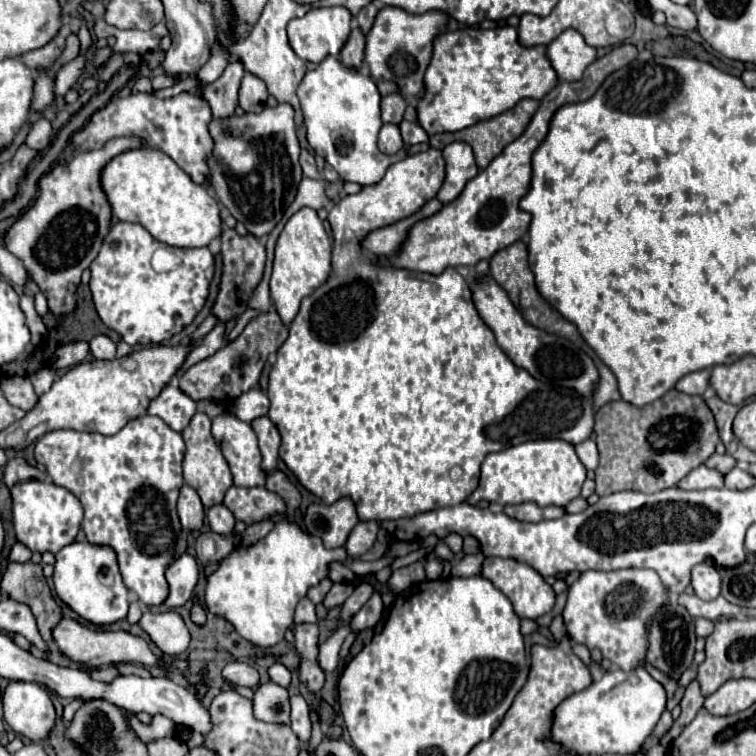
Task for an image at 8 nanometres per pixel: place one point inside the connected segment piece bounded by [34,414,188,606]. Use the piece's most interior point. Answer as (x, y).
(128, 483)

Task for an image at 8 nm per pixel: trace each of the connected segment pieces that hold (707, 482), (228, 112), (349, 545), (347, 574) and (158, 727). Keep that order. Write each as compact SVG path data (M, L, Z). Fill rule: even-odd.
M704 464L692 470L684 480L678 484L684 490L704 490L704 488L722 488L724 476L712 468L706 468Z
M240 62L228 64L224 74L216 82L200 88L204 100L208 100L212 108L214 118L234 116L234 110L238 108L238 90L242 76L244 76L244 68Z
M358 522L356 528L350 532L348 540L346 540L346 552L350 558L358 558L362 554L366 554L374 540L376 540L376 532L378 532L378 522Z
M340 562L332 564L328 576L330 576L334 582L352 582L352 580L356 578L356 574L354 574L346 564L340 564Z
M122 710L122 712L124 712L126 720L130 722L132 730L138 734L138 738L140 738L142 742L156 740L156 738L164 738L164 736L172 736L174 730L176 730L176 724L174 724L172 720L168 720L166 716L154 716L152 724L146 726L146 724L142 724L142 722L136 718L136 714L132 714L132 712L128 712L128 710Z

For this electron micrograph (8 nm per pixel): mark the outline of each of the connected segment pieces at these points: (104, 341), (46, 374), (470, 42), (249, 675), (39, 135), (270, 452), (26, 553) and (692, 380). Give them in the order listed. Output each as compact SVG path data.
M94 336L90 340L90 352L96 360L114 360L116 358L116 344L108 336Z
M42 368L42 370L38 370L38 372L34 372L32 376L30 376L30 380L32 380L32 384L34 384L34 392L40 396L40 394L44 394L44 392L48 392L50 390L50 386L52 386L52 382L54 382L54 378L56 378L56 370L54 368Z
M502 26L494 30L482 30L482 28L460 28L454 32L446 32L436 38L434 42L434 54L432 62L424 76L426 82L426 94L418 102L418 122L428 134L436 132L456 132L462 128L468 128L480 120L494 118L506 110L512 110L522 98L534 98L542 100L552 86L556 86L558 76L552 68L546 46L532 46L526 48L518 42L518 32L512 26Z
M230 662L224 666L222 676L226 682L234 686L246 686L246 688L256 688L260 684L260 674L254 666L244 664L244 662Z
M40 118L40 120L32 126L32 130L30 130L28 138L26 138L26 144L28 144L30 148L34 148L34 150L42 150L42 148L48 146L48 142L50 142L50 120Z
M258 416L256 420L250 422L252 430L258 436L260 442L260 450L262 450L262 464L266 472L272 472L272 468L276 468L276 460L278 460L278 446L280 446L280 432L276 428L276 424L268 418L268 416Z
M16 542L12 548L10 548L10 554L8 554L8 562L28 562L32 556L32 552L22 544L22 542Z
M698 370L680 378L676 384L676 390L688 392L688 394L704 394L708 386L710 386L710 370Z

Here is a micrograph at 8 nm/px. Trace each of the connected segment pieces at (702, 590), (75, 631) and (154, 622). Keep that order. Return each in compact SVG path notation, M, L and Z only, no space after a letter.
M698 564L692 570L692 588L702 600L716 600L720 596L722 576L712 564Z
M62 618L60 624L54 628L54 640L60 652L76 664L100 668L100 666L114 666L118 662L132 662L132 664L144 664L144 666L157 666L161 669L158 666L158 658L152 654L144 638L134 636L126 630L92 630L74 618Z
M146 610L140 618L140 628L154 640L154 644L166 656L180 656L188 650L190 632L176 612L150 612Z

